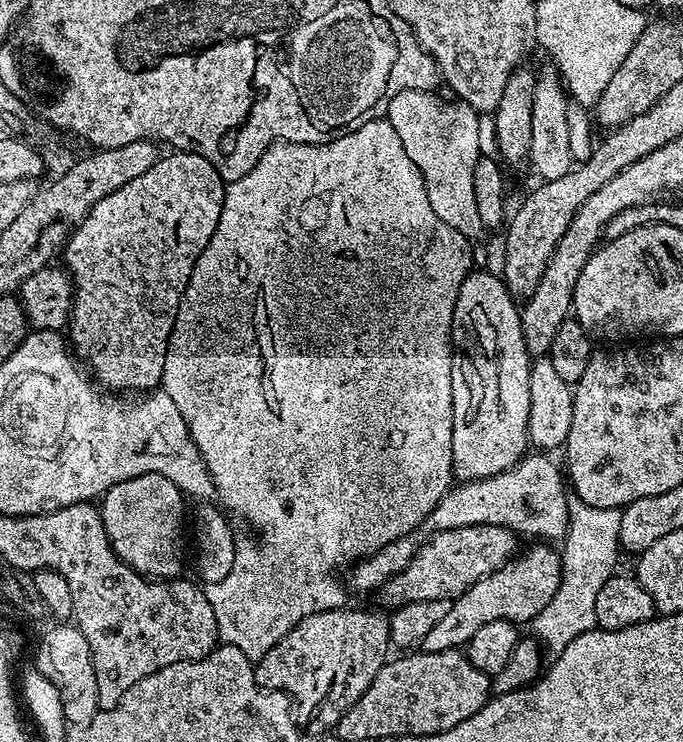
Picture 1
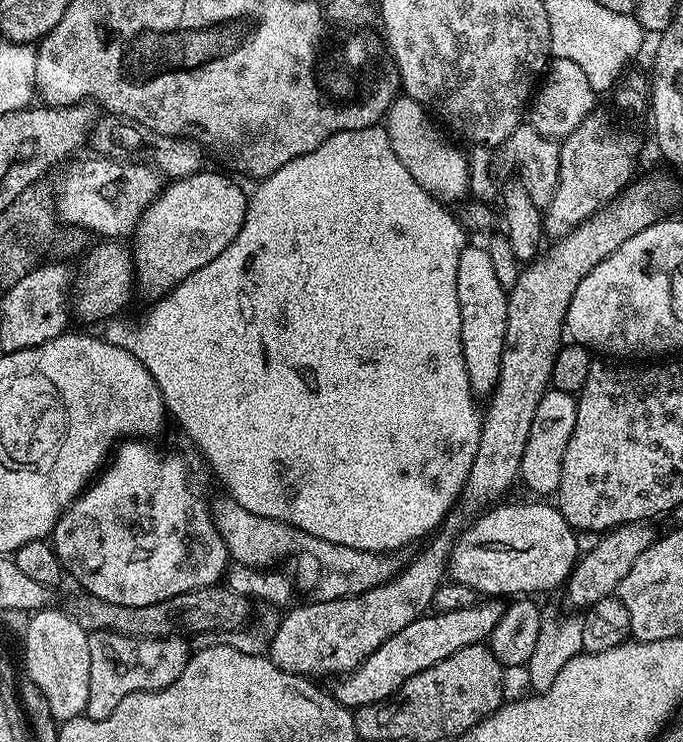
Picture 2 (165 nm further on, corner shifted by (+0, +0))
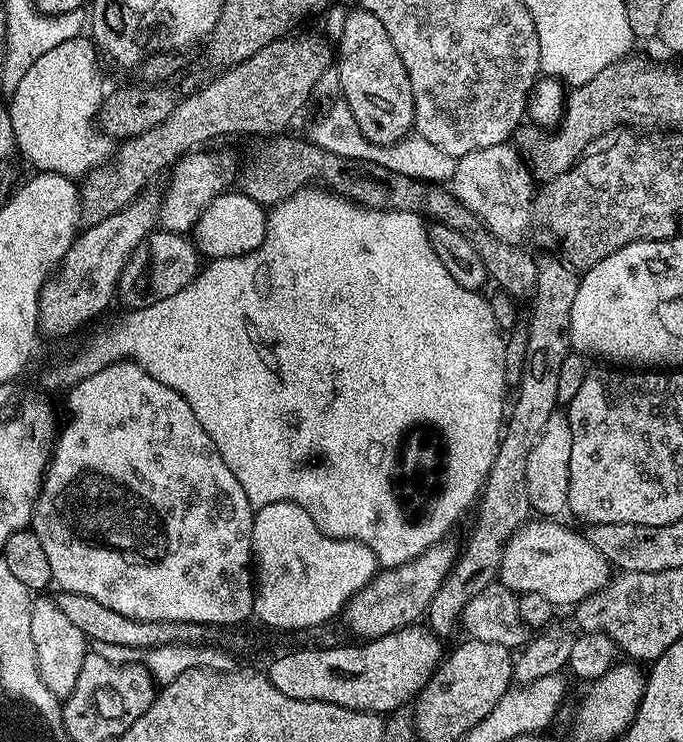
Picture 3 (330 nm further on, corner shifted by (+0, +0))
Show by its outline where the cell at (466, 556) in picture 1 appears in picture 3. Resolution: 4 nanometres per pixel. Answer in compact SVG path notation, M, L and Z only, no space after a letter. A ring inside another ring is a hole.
M532 518L508 540L502 556L499 583L517 594L542 594L553 606L575 606L607 587L614 569L585 535L552 518Z

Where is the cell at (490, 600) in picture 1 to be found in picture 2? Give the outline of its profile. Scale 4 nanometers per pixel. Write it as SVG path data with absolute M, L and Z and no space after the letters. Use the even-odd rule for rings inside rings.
M488 598L483 602L474 603L462 610L437 611L436 616L425 614L418 617L410 622L410 626L398 630L394 638L382 642L382 646L378 646L378 650L374 650L374 654L366 657L358 667L343 673L337 679L340 681L331 685L332 695L337 702L353 710L382 702L396 693L410 678L422 674L422 670L430 670L430 666L450 658L450 654L466 646L485 643L491 637L494 626L498 626L505 605L496 598Z

